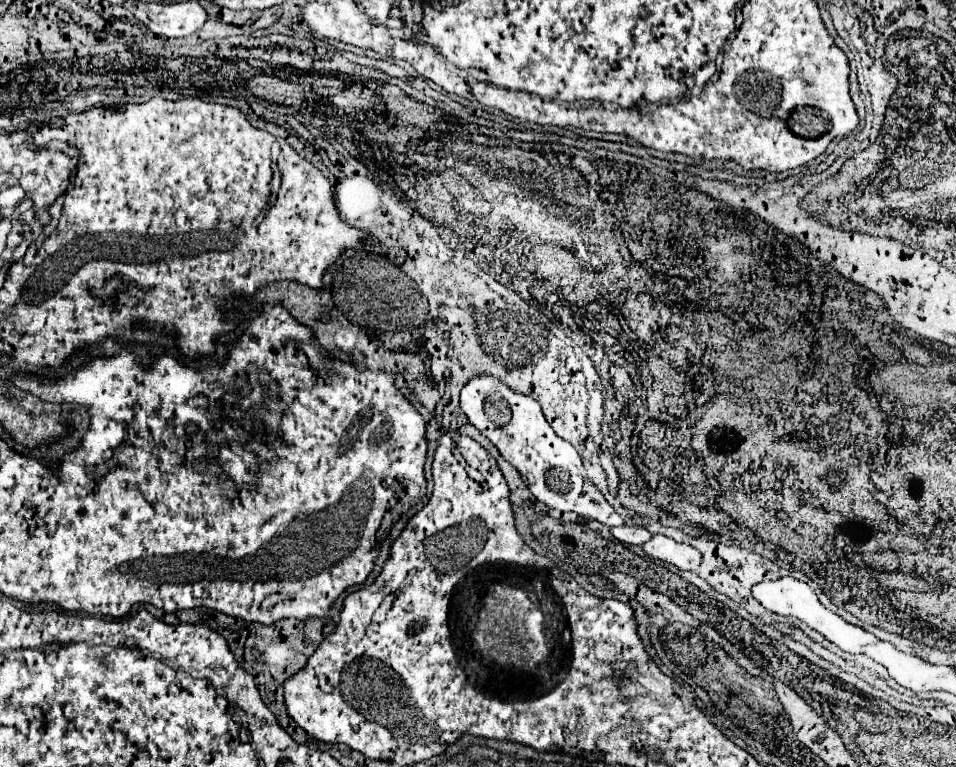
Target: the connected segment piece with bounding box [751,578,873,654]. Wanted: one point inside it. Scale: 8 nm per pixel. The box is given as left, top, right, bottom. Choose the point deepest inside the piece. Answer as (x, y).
(789, 597)

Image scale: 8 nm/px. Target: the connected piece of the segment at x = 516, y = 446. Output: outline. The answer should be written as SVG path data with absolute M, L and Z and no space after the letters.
M479 376L463 386L461 410L469 422L497 446L499 454L519 472L539 502L561 512L575 512L583 518L599 520L605 526L623 526L621 516L587 478L577 450L553 432L537 400L509 390L509 386L497 378Z

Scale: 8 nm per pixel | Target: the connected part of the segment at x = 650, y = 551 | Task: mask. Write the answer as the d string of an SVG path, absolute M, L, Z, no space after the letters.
M661 534L651 536L651 540L641 544L641 548L645 550L647 556L669 562L669 564L677 566L679 570L697 570L701 564L699 550L695 550L689 544L679 544L679 542L667 538L667 536L661 536Z

